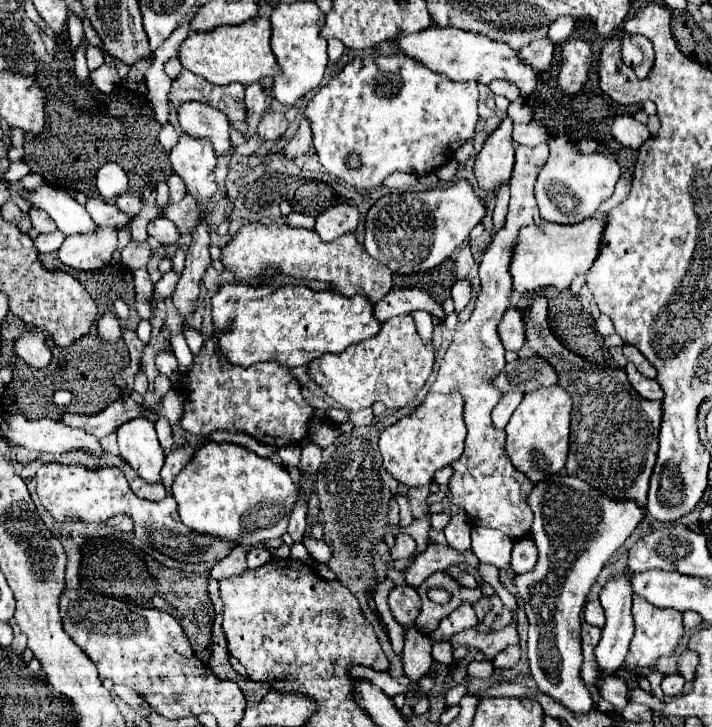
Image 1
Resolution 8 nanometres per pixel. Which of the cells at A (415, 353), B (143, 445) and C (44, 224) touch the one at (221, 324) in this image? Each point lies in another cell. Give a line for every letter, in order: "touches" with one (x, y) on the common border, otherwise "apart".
A: touches (346, 348)
B: apart
C: apart

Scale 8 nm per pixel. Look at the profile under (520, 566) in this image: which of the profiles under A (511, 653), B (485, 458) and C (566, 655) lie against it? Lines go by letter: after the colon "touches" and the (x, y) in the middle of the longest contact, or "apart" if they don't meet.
A: apart
B: touches (522, 536)
C: touches (537, 557)

